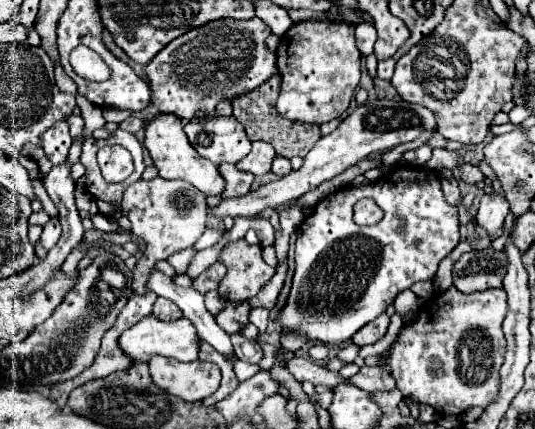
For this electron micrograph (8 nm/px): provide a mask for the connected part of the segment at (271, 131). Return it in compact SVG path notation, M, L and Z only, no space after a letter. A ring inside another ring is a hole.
M276 73L276 77L272 77L270 81L266 81L266 85L260 85L258 89L254 89L254 93L244 93L242 97L236 97L232 101L234 107L234 117L244 125L246 135L250 141L266 141L270 145L274 145L276 153L280 157L292 159L292 157L306 157L306 153L314 147L314 143L322 137L320 133L320 125L314 123L304 123L304 121L286 121L276 109L276 99L280 93L280 75Z

